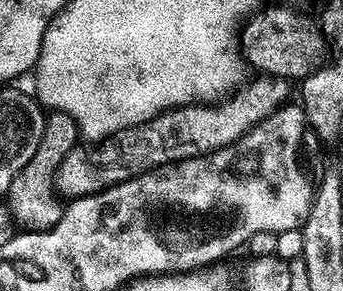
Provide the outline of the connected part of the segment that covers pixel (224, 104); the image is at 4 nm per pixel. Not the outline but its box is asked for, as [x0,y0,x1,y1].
[58,76,291,200]

